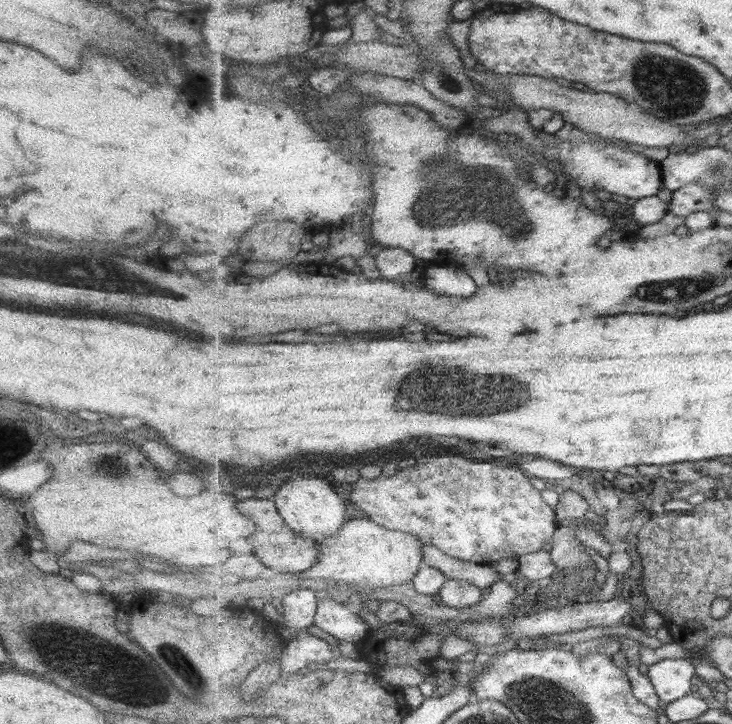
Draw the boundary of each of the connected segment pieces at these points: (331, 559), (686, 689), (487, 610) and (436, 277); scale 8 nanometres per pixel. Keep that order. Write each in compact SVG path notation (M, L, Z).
M350 518L335 538L318 542L320 554L317 563L305 572L294 573L293 577L333 580L335 584L345 584L359 592L371 592L375 588L387 588L406 582L412 584L425 564L422 544L414 534L389 530L371 518Z
M689 658L667 659L649 667L647 673L659 700L672 703L691 694L691 678L699 675Z
M501 579L493 583L493 588L488 590L491 592L486 592L485 597L479 604L469 607L469 610L471 610L469 612L470 619L478 620L480 617L476 617L477 612L483 614L483 619L489 616L489 618L497 620L501 615L508 619L508 612L513 610L511 604L516 597L515 587L512 585L513 583Z
M429 264L423 274L423 283L427 290L446 294L446 296L461 296L469 298L477 293L475 280L466 272L467 267L455 264Z

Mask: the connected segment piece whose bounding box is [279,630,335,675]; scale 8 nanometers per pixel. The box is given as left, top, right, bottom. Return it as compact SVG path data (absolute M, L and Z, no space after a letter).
M306 630L299 631L283 651L280 661L281 675L288 674L293 668L303 671L306 667L323 664L333 660L335 655L331 646L321 638L309 635Z

